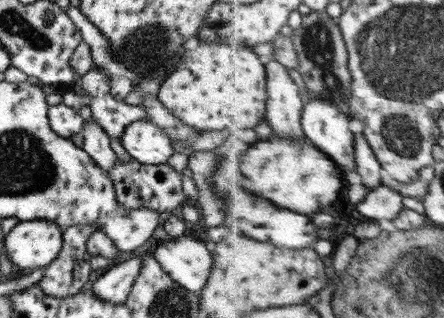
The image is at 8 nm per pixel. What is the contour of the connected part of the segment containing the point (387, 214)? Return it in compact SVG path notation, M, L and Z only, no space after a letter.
M384 184L371 189L365 200L356 205L361 215L387 226L390 226L393 219L405 208L404 196L390 185Z

